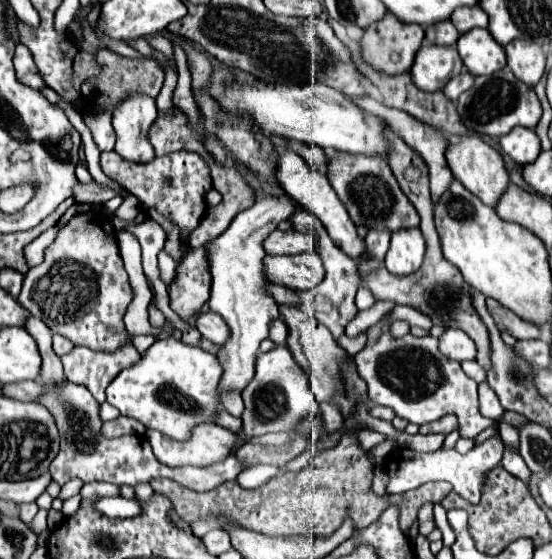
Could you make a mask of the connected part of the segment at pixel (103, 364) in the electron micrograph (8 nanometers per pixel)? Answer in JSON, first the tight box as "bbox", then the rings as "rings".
{"bbox":[61,344,141,402],"rings":[[[127,344],[117,352],[95,352],[77,346],[67,356],[63,356],[61,362],[69,382],[83,384],[97,402],[105,402],[105,388],[109,382],[113,382],[119,370],[125,370],[139,358],[141,356],[133,344]]]}

